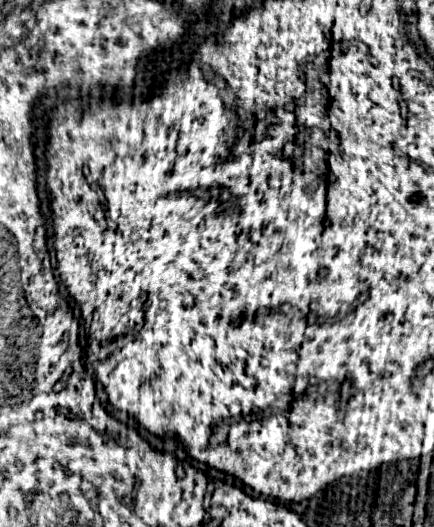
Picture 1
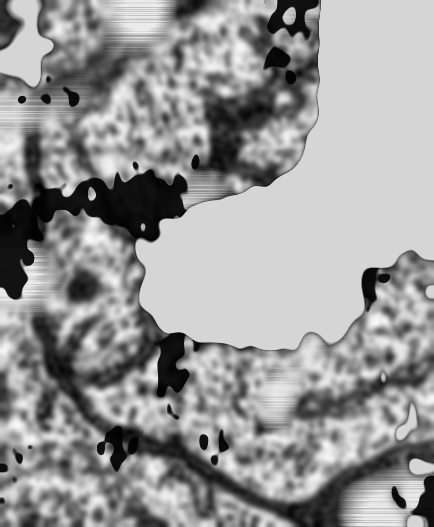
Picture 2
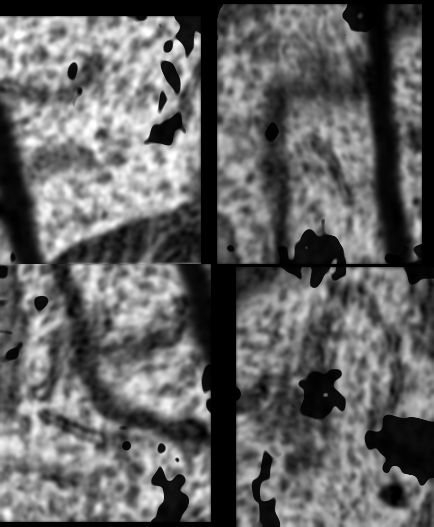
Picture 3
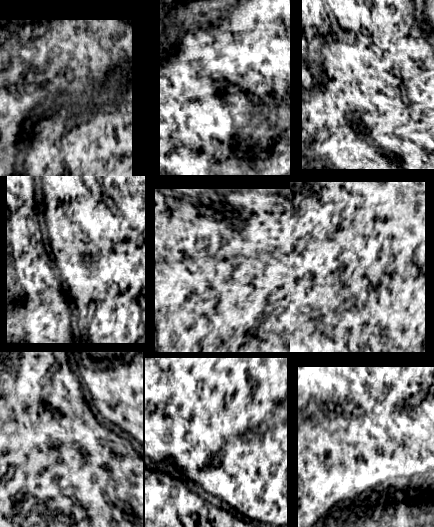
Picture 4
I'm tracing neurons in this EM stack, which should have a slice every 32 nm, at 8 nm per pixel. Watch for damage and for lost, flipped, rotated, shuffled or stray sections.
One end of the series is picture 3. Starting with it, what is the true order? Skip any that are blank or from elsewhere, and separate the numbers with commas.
3, 1, 4, 2

